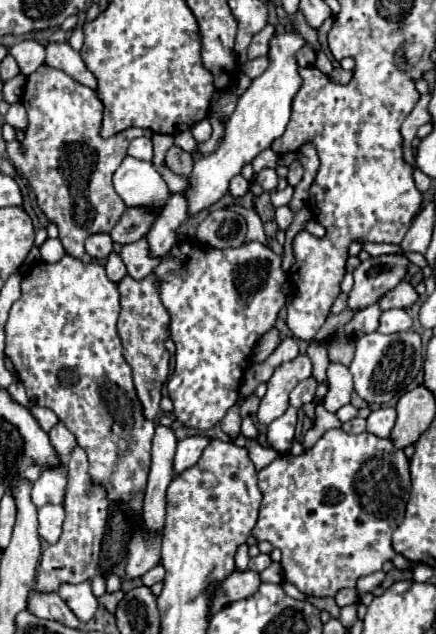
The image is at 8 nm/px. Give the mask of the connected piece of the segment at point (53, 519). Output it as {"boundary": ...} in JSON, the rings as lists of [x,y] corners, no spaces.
{"boundary":[[[44,505],[38,509],[38,533],[48,543],[56,543],[62,535],[64,523],[64,507],[62,505]]]}

